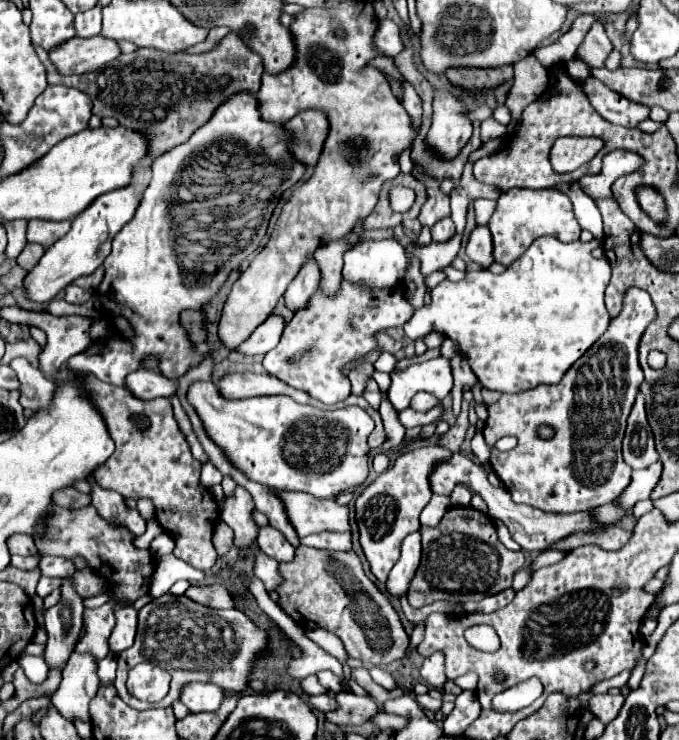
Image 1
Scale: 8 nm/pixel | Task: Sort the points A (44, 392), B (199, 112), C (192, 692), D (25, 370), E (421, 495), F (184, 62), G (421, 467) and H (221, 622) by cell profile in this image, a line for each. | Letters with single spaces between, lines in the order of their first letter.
A D
B F
C
E G
H

